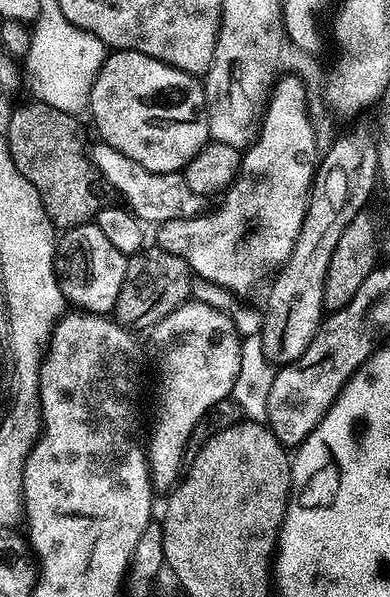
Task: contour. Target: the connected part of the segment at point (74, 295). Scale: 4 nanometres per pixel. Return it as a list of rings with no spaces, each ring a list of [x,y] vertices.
[[[96,222],[76,224],[60,233],[57,252],[53,256],[53,268],[66,301],[74,309],[94,314],[112,313],[119,298],[119,290],[125,277],[126,257],[111,242],[107,242],[103,230]]]

